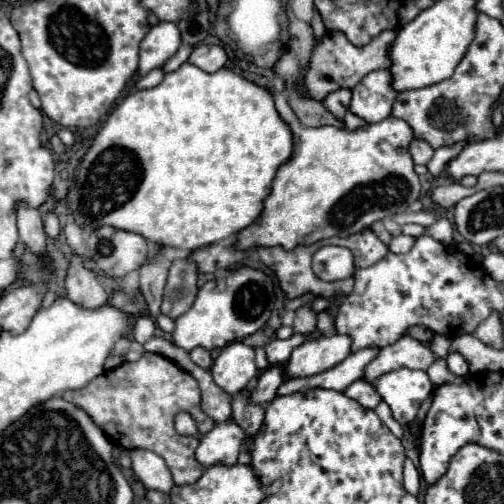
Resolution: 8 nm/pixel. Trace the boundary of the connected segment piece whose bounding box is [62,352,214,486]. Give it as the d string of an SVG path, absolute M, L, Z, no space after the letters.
M146 352L136 362L124 362L118 368L100 374L86 388L64 392L62 398L82 408L116 446L126 450L146 448L162 456L174 476L176 486L194 484L194 480L202 476L204 466L194 456L198 438L178 434L174 428L174 418L180 412L188 412L196 420L200 434L214 428L214 420L210 418L208 422L208 416L200 408L198 382L172 360Z

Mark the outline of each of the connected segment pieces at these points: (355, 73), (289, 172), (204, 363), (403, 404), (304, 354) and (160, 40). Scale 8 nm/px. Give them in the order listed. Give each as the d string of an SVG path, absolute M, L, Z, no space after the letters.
M384 30L380 36L376 36L370 44L366 46L354 46L342 32L326 32L324 40L316 44L312 58L310 58L310 68L304 74L304 84L308 90L308 96L314 100L324 100L330 92L340 90L340 88L354 88L368 72L380 70L380 68L390 68L390 46L396 38L394 30Z
M278 94L274 96L274 100L276 100L276 110L292 128L294 152L292 152L292 158L278 168L276 178L272 182L272 192L264 200L262 214L238 234L238 242L236 242L238 248L282 246L290 250L300 244L310 246L318 240L332 238L332 236L346 238L370 228L370 224L378 220L406 212L408 206L420 198L422 184L418 174L414 172L414 160L408 150L410 142L414 140L414 134L404 120L390 116L382 122L366 124L352 132L338 126L302 128L292 108L286 104L286 100Z
M194 348L194 350L190 350L190 358L198 364L198 366L202 366L202 368L210 368L212 366L212 356L210 356L210 352L206 350L206 348Z
M398 368L378 378L376 390L382 400L392 408L394 418L402 426L408 426L416 418L422 400L426 400L432 392L432 382L422 370Z
M334 332L330 336L310 338L294 348L286 364L286 372L294 378L304 378L330 370L350 354L350 346L352 338L348 334Z
M160 22L150 28L146 38L140 42L140 64L138 74L144 76L154 68L162 68L180 48L180 32L172 22Z

